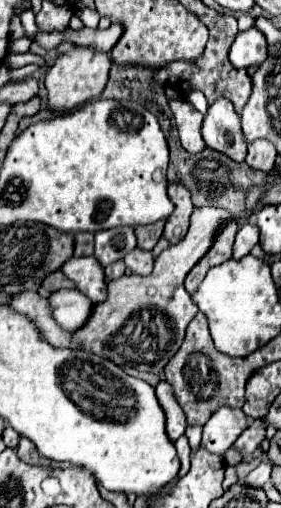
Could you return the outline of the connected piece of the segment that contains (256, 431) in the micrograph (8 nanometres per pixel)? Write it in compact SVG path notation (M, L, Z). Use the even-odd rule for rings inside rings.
M253 421L253 423L239 435L239 439L235 441L233 447L235 447L243 457L247 457L247 455L253 455L253 453L261 447L263 439L265 439L263 421Z

